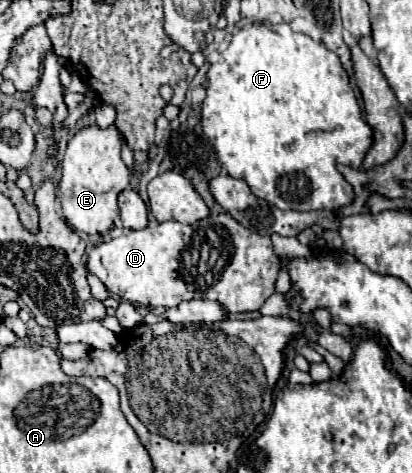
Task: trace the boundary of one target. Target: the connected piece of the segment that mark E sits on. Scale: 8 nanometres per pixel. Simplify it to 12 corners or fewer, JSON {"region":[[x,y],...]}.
{"region":[[115,125],[71,137],[61,165],[65,221],[107,235],[131,179]]}

